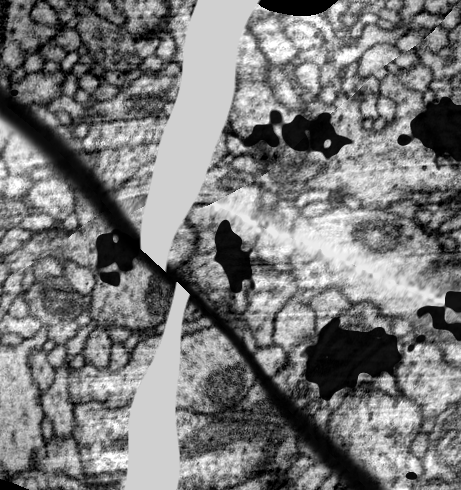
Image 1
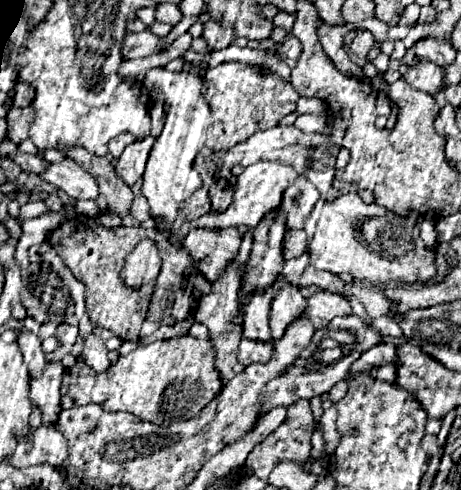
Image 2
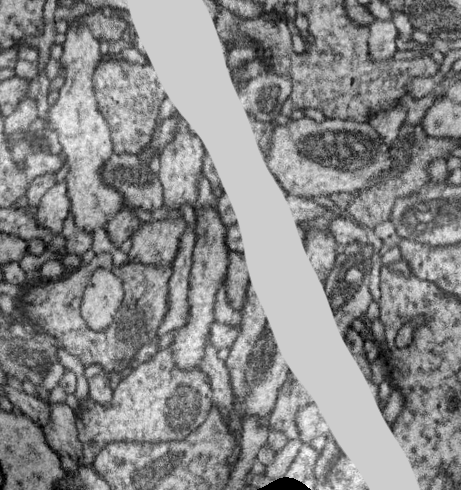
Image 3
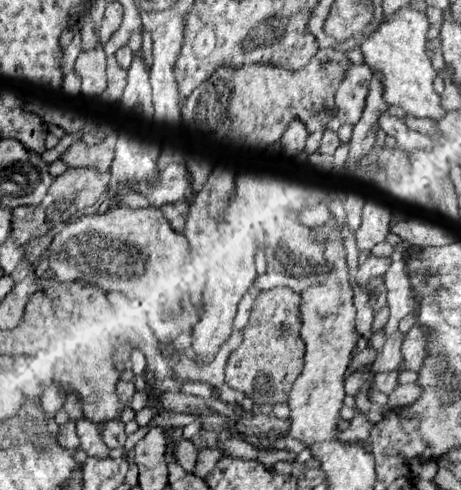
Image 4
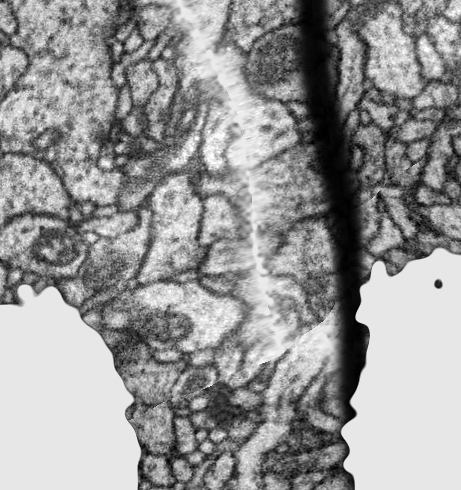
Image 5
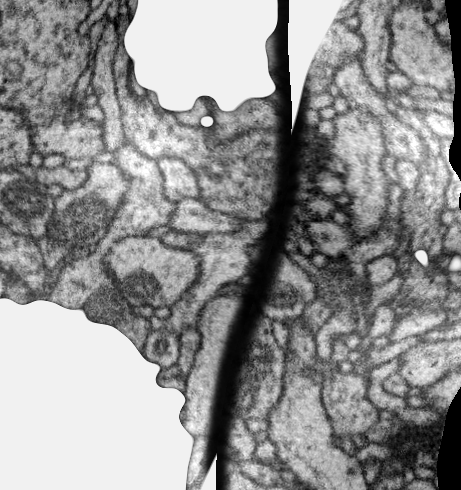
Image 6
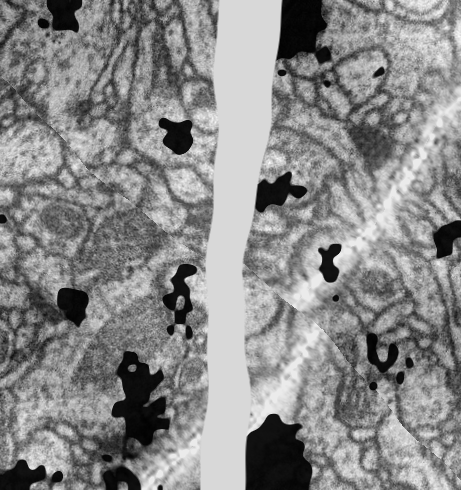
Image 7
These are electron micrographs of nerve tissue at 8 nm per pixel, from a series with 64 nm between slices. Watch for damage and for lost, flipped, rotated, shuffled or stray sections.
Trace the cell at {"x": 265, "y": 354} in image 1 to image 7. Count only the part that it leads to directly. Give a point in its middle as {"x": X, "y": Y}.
{"x": 207, "y": 110}

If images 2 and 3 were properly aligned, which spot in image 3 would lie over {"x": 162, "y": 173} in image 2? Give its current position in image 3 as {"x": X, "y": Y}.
{"x": 88, "y": 199}

